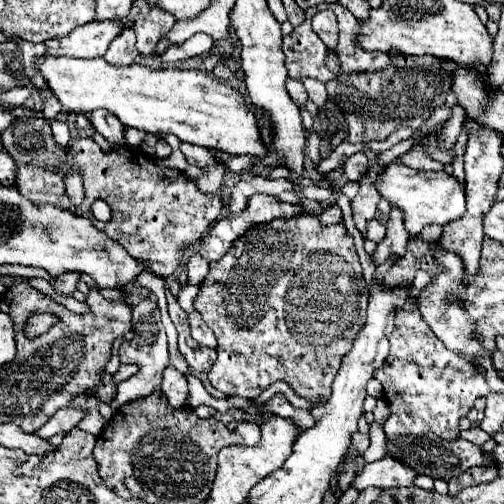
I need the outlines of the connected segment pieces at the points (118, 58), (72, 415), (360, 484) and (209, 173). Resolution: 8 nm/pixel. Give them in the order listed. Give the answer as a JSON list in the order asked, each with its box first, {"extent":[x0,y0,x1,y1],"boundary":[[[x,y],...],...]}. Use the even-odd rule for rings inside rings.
[{"extent":[104,29,138,65],"boundary":[[[126,29],[122,35],[118,35],[110,43],[104,59],[108,63],[114,63],[114,65],[130,65],[138,57],[138,49],[134,49],[134,45],[136,45],[134,31],[132,29]]]},{"extent":[36,407,86,439],"boundary":[[[64,407],[64,409],[60,409],[42,429],[38,429],[36,433],[40,433],[40,435],[44,435],[44,439],[50,439],[50,437],[54,437],[56,433],[60,433],[60,431],[70,431],[72,427],[76,427],[78,425],[78,421],[84,417],[86,413],[82,411],[82,409],[72,409],[72,407]]]},{"extent":[352,457,416,491],"boundary":[[[384,457],[380,461],[374,463],[366,463],[354,477],[352,487],[358,491],[364,491],[366,487],[378,487],[378,489],[386,489],[390,485],[402,487],[402,485],[412,485],[416,477],[416,471],[406,467],[404,463],[392,459],[392,457]]]},{"extent":[194,167,226,193],"boundary":[[[204,167],[202,177],[194,179],[194,183],[204,193],[220,193],[222,185],[224,185],[224,175],[226,175],[226,171],[222,167]]]}]

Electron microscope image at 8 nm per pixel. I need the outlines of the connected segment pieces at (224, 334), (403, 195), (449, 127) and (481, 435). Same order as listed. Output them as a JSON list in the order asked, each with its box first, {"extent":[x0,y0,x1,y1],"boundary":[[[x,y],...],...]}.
[{"extent":[194,213,368,403],"boundary":[[[308,213],[308,215],[300,215],[300,217],[292,217],[292,219],[274,219],[270,223],[262,223],[252,227],[246,235],[238,237],[232,247],[228,249],[228,253],[218,261],[210,265],[210,271],[204,279],[204,283],[200,285],[200,293],[194,299],[194,307],[196,311],[202,315],[202,319],[208,323],[208,327],[214,331],[216,335],[216,349],[218,349],[218,357],[210,369],[210,383],[214,389],[226,393],[226,395],[240,395],[244,399],[258,399],[260,393],[278,381],[289,384],[298,397],[310,401],[310,403],[318,403],[318,401],[326,401],[330,398],[332,383],[341,366],[342,357],[350,351],[350,345],[354,343],[354,337],[358,335],[358,329],[362,329],[362,325],[366,325],[366,305],[368,305],[368,293],[366,293],[366,283],[362,277],[362,265],[358,261],[358,253],[354,247],[354,239],[352,235],[346,231],[346,227],[338,225],[320,225],[320,215],[318,213]]]},{"extent":[374,163,466,237],"boundary":[[[392,163],[384,167],[384,171],[374,181],[376,191],[382,199],[390,203],[390,207],[400,209],[404,215],[404,225],[410,237],[420,235],[422,227],[434,223],[434,225],[446,225],[458,217],[462,217],[466,209],[464,201],[464,185],[456,181],[456,177],[450,177],[446,173],[432,173],[432,171],[416,171],[402,163]]]},{"extent":[438,105,466,149],"boundary":[[[454,105],[452,113],[454,115],[444,123],[444,129],[442,129],[440,139],[438,139],[438,145],[444,147],[444,149],[452,149],[454,147],[456,137],[458,137],[460,127],[462,127],[462,121],[464,121],[464,115],[466,115],[466,111],[462,109],[462,105]]]},{"extent":[458,427,488,445],"boundary":[[[470,427],[468,431],[460,431],[460,435],[458,437],[462,437],[462,439],[466,439],[466,441],[470,441],[470,443],[474,443],[474,445],[482,445],[482,443],[486,443],[488,441],[488,433],[484,433],[480,427]]]}]

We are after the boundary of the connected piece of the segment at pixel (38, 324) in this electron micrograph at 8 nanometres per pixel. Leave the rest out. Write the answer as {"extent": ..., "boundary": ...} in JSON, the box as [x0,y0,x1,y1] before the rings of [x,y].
{"extent":[26,313,56,337],"boundary":[[[42,313],[42,315],[32,315],[32,317],[30,317],[30,325],[26,325],[26,331],[28,331],[30,337],[36,337],[38,333],[48,331],[54,323],[56,323],[56,317],[54,317],[54,315],[46,315],[46,313]]]}

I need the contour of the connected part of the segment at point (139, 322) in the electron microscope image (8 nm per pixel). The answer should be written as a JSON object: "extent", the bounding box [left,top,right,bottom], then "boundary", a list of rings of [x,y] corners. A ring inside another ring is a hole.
{"extent":[112,297,168,409],"boundary":[[[146,297],[146,299],[140,299],[134,305],[134,309],[132,309],[132,333],[134,333],[134,339],[130,343],[120,345],[120,353],[130,353],[130,363],[140,365],[140,371],[134,377],[126,379],[124,383],[116,385],[118,395],[112,401],[114,409],[118,409],[124,403],[134,401],[138,397],[150,395],[160,385],[162,373],[168,367],[168,341],[166,341],[166,333],[164,333],[162,321],[160,321],[160,307],[158,307],[158,303],[154,299]]]}

